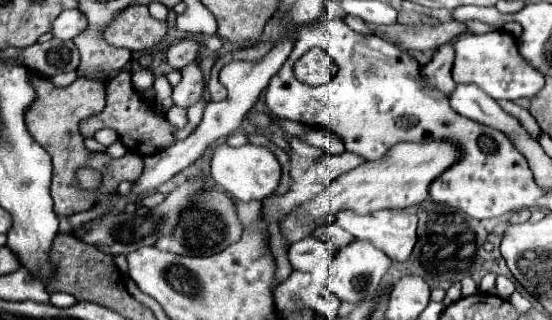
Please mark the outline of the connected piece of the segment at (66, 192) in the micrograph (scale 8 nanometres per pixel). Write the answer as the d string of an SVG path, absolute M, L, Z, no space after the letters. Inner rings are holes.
M33 73L33 85L37 91L37 101L25 115L27 131L31 137L51 155L53 159L53 181L51 181L51 197L55 201L57 215L73 215L79 211L91 209L101 195L117 193L121 181L135 181L143 171L143 157L137 153L127 153L119 159L111 159L103 153L91 153L83 145L83 135L79 131L79 123L87 117L97 115L105 107L105 89L87 89L87 85L69 85L63 89L47 83L39 73ZM81 167L91 167L101 173L103 183L95 189L83 189L77 183L77 171Z

